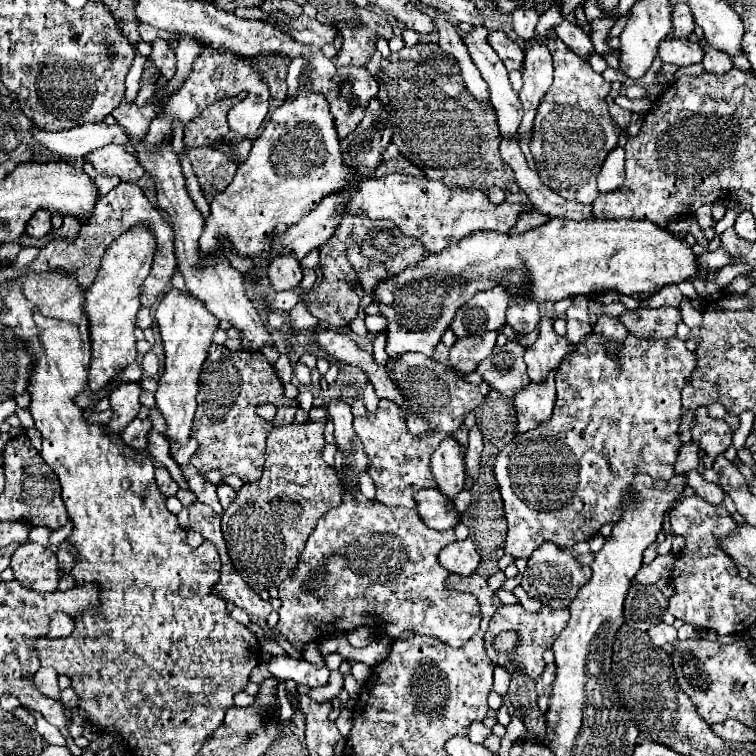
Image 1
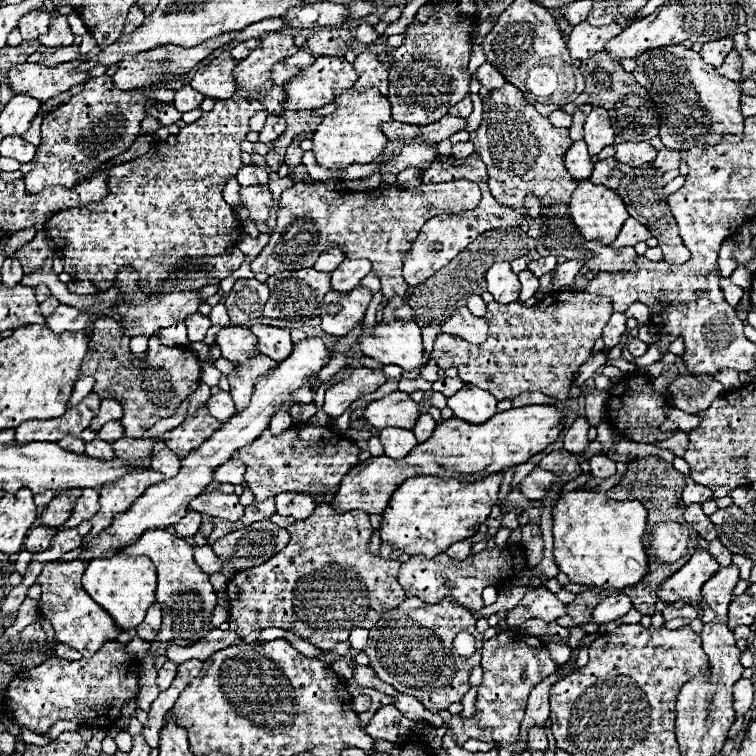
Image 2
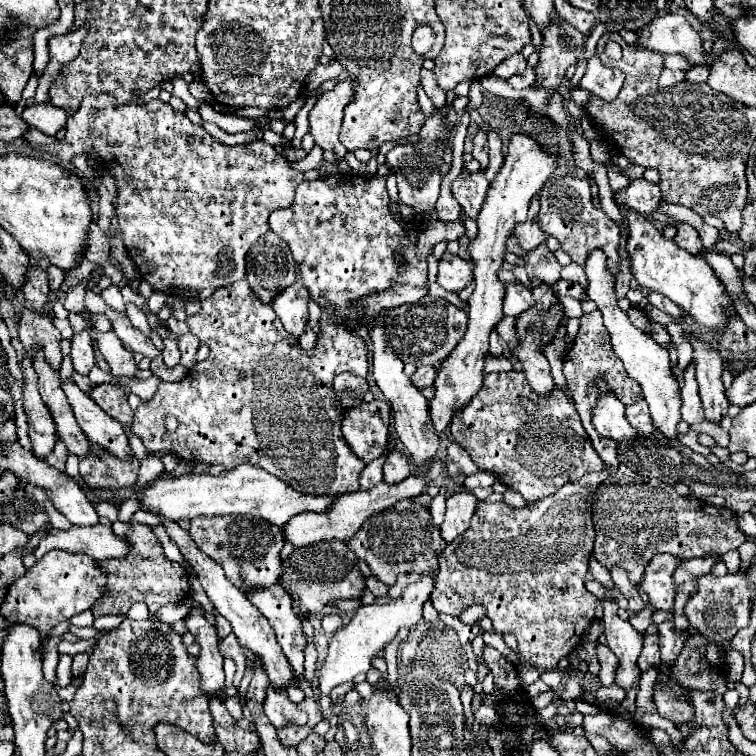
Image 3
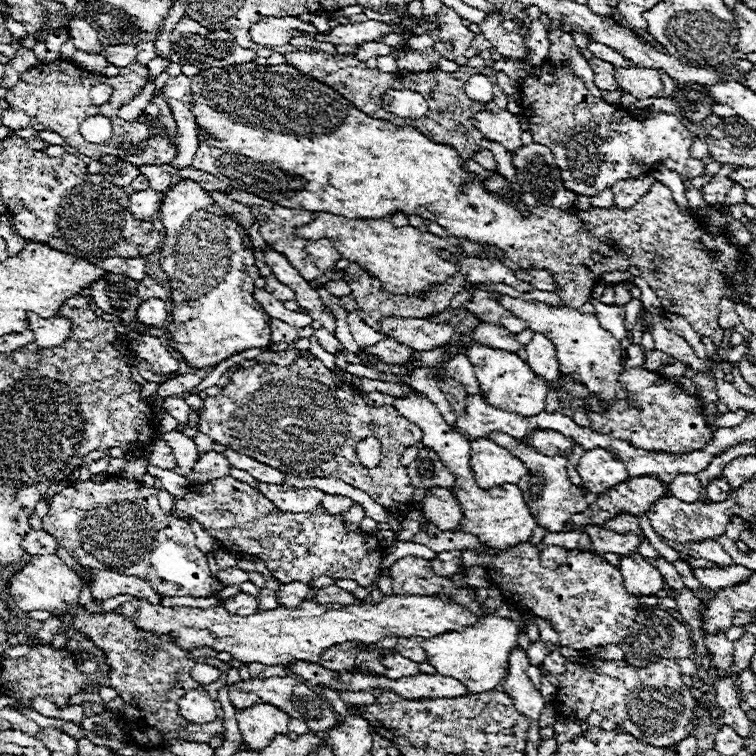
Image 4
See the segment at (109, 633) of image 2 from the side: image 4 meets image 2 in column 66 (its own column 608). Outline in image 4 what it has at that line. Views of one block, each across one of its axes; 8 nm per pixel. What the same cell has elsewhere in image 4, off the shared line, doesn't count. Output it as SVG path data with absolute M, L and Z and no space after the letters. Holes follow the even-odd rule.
M530 542L494 556L474 554L473 549L466 549L463 550L462 559L466 569L482 566L502 592L512 592L506 594L506 599L513 607L550 620L564 646L590 650L596 646L624 642L630 634L630 626L642 612L640 604L644 596L630 594L624 588L620 570L602 556L580 550L570 550L568 554L570 556L566 562L554 570L540 566L540 550Z

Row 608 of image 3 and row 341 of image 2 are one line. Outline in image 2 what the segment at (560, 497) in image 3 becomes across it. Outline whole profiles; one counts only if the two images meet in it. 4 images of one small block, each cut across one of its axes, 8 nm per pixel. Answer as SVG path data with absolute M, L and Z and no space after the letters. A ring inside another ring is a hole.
M552 292L530 308L520 302L490 302L484 316L490 334L484 344L476 346L458 336L438 334L432 358L444 370L458 368L458 376L466 384L488 390L496 400L516 398L522 392L542 392L566 400L576 370L590 356L612 312L612 300L588 292Z

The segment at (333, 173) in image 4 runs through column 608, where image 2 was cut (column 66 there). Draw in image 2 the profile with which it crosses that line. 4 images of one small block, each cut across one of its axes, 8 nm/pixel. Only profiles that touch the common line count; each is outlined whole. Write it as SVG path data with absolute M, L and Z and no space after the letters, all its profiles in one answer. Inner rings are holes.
M236 92L229 99L216 100L214 110L202 114L198 122L180 128L174 146L160 142L154 144L144 156L112 166L108 172L108 194L100 202L64 208L52 214L46 222L46 232L64 256L64 272L68 272L72 280L90 280L104 292L112 288L116 272L122 266L132 266L140 274L140 290L148 296L158 296L164 288L160 282L168 280L168 274L176 272L184 258L218 256L236 246L242 226L234 218L232 206L222 200L222 192L212 186L226 186L226 182L244 166L240 160L240 144L250 132L250 118L260 110L264 110L262 102L244 92Z

